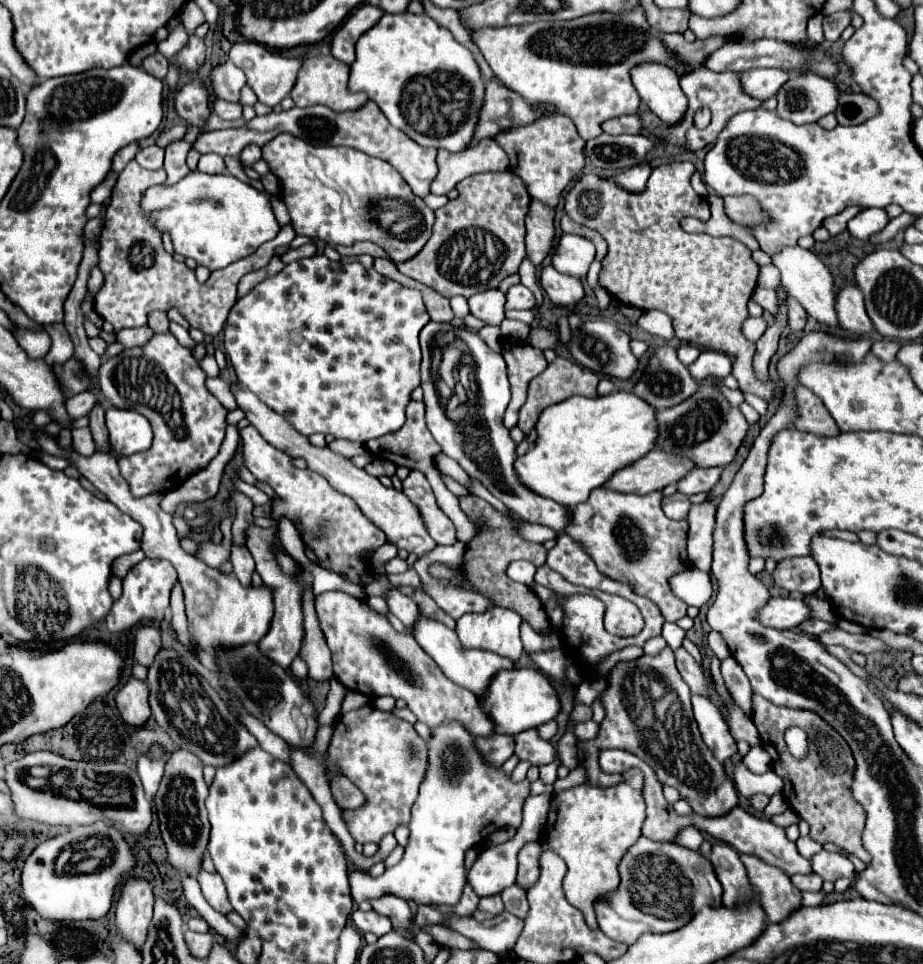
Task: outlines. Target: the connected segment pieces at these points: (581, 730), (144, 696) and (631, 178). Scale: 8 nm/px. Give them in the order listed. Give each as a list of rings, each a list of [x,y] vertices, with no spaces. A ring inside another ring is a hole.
[[[594,721],[592,723],[578,723],[574,733],[578,739],[592,739],[598,733],[598,723],[594,723]]]
[[[130,677],[116,693],[116,707],[128,725],[142,727],[150,717],[148,685],[136,677]]]
[[[636,165],[632,169],[620,171],[612,177],[612,181],[620,187],[624,187],[630,193],[642,193],[646,189],[646,181],[650,177],[650,169],[648,165]]]

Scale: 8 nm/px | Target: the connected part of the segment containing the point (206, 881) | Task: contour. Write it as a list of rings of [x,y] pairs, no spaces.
[[[204,869],[198,873],[198,883],[202,887],[202,893],[206,897],[206,901],[220,913],[228,913],[232,911],[228,897],[226,897],[226,887],[224,881],[218,873],[206,873]]]

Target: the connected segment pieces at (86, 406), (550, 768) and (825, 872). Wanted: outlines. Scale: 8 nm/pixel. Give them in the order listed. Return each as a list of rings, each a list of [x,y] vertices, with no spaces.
[[[84,391],[84,393],[74,395],[74,397],[70,397],[70,399],[66,401],[66,411],[68,411],[70,417],[80,419],[80,417],[84,417],[84,415],[90,413],[90,409],[92,409],[94,403],[96,403],[96,397],[94,397],[92,393]]]
[[[556,755],[556,759],[550,765],[542,765],[540,767],[540,781],[542,783],[554,783],[556,781],[556,769],[560,767],[560,757]]]
[[[820,851],[812,857],[812,869],[818,873],[824,881],[836,881],[840,877],[854,877],[854,865],[850,859],[838,853]]]

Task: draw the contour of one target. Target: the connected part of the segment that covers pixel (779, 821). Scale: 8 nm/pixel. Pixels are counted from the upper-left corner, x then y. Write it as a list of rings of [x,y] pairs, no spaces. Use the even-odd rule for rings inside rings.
[[[788,809],[788,811],[784,811],[784,813],[780,813],[780,815],[776,815],[776,817],[772,817],[770,819],[774,825],[778,825],[778,827],[788,827],[788,825],[798,825],[802,819],[792,811],[792,809]]]

